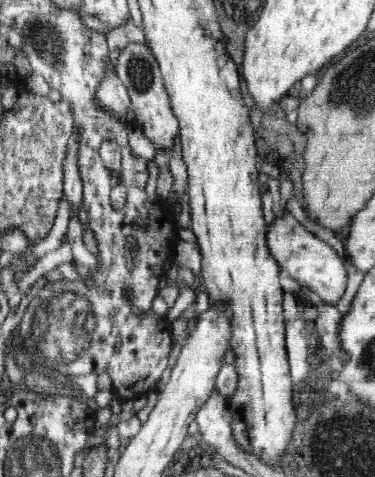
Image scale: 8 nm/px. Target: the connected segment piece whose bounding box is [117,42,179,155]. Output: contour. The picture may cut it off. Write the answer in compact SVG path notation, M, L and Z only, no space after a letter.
M128 43L119 54L117 75L126 85L131 98L131 109L135 118L129 125L140 129L142 134L155 146L155 150L165 150L170 155L170 150L174 148L174 138L179 134L179 120L173 113L171 100L154 53L144 44Z

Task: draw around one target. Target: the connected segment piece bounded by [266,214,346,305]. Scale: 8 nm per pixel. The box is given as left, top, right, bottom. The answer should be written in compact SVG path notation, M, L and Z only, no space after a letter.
M291 214L280 216L267 225L266 244L275 262L300 286L307 286L326 303L336 305L346 290L346 268L342 257L328 243L316 237Z

